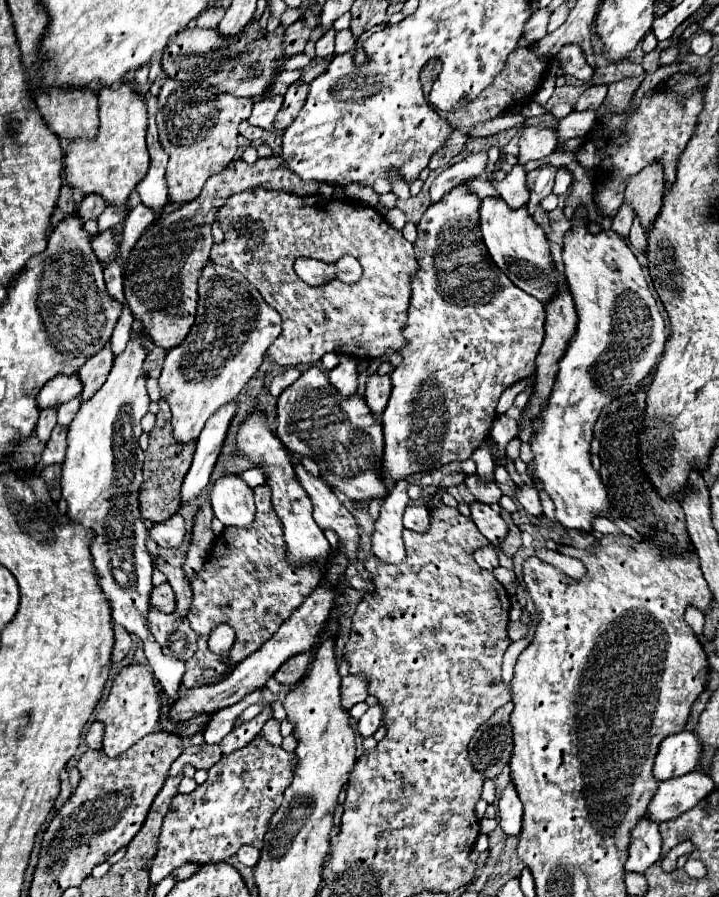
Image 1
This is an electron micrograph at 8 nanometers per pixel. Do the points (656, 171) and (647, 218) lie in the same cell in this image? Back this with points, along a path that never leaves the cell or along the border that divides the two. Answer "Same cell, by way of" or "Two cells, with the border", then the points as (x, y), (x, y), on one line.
Same cell, by way of (649, 185)

